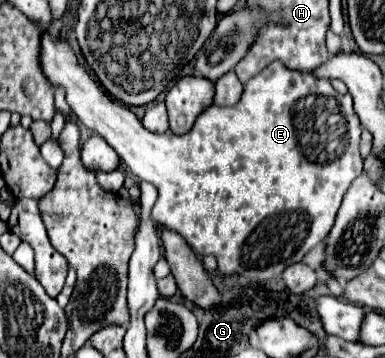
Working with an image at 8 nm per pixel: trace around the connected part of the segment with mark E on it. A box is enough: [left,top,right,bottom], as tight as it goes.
[39,32,363,280]

